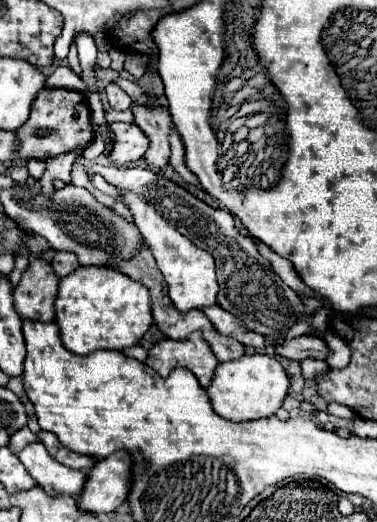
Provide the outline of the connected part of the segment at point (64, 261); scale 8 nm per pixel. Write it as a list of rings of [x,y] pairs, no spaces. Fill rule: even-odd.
[[[58,251],[58,253],[52,257],[52,265],[54,265],[56,275],[66,277],[66,275],[70,275],[72,271],[76,271],[80,263],[78,263],[78,257],[76,257],[74,253],[70,253],[70,251]]]

